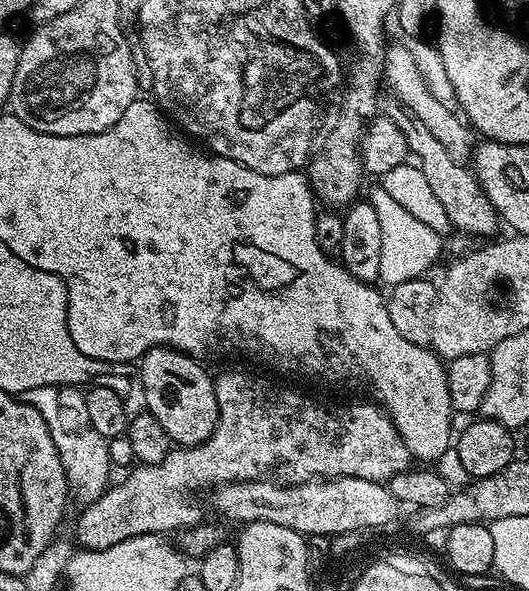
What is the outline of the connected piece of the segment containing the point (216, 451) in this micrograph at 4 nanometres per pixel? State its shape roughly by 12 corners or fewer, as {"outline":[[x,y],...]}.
{"outline":[[214,379],[202,444],[138,463],[77,520],[82,549],[203,520],[193,492],[262,479],[387,482],[411,466],[376,402]]}

